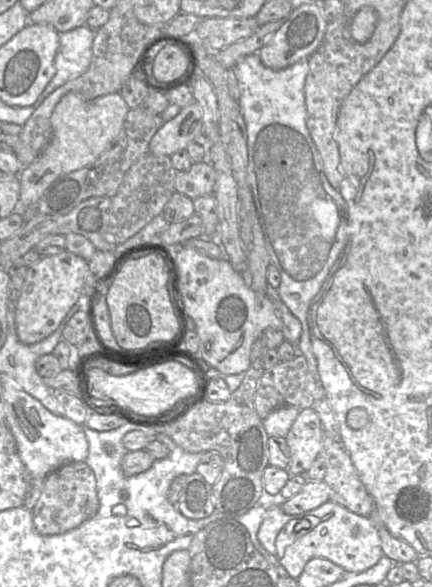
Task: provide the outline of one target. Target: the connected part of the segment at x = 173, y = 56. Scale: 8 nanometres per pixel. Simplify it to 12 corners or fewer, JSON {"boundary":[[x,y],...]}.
{"boundary":[[165,45],[154,59],[153,76],[167,83],[184,76],[189,54]]}

